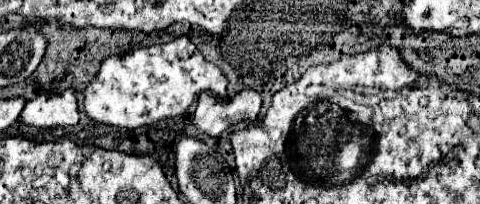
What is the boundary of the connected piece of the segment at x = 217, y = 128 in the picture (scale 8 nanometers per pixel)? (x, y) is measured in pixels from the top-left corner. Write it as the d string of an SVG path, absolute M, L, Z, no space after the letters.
M244 89L230 101L206 97L206 93L202 93L198 97L194 125L210 137L220 137L220 133L234 123L254 123L260 113L260 105L262 97L254 89Z

